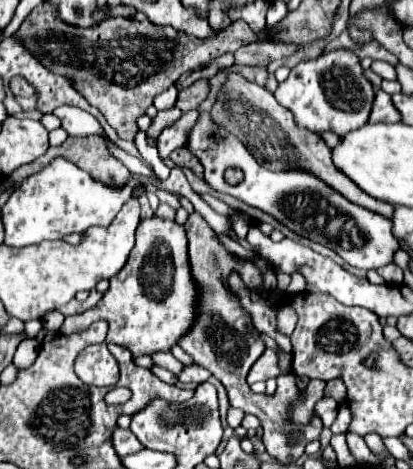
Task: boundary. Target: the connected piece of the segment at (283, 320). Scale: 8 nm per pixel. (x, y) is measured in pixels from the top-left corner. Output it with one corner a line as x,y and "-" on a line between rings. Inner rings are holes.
280,306
278,308
278,324
276,324
276,330
280,334
290,336
292,330
294,330
294,326
296,326
296,312
290,306

